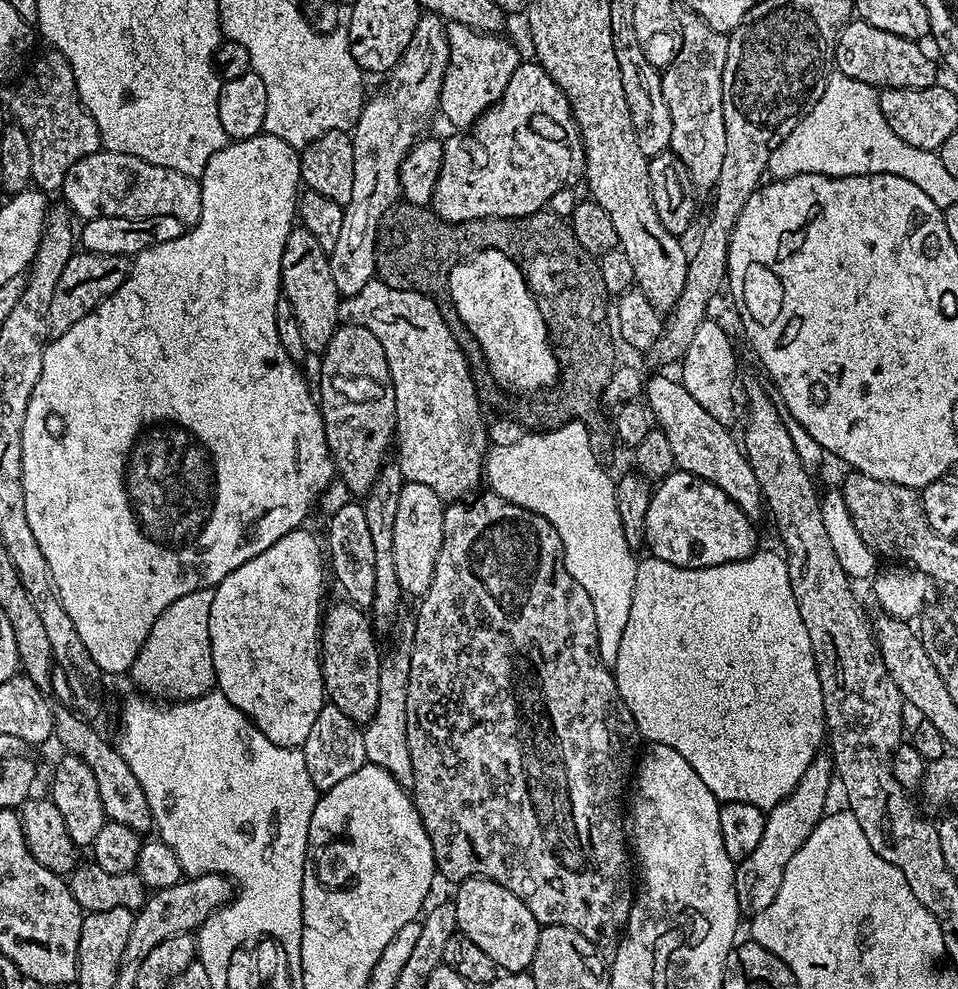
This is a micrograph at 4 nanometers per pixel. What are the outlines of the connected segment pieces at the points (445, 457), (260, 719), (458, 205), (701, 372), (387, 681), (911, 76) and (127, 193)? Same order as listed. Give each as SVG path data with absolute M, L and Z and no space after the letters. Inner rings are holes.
M374 278L366 286L362 286L362 290L358 290L358 294L353 296L345 296L340 302L340 324L357 324L358 326L366 326L366 330L370 330L370 334L374 334L374 338L378 338L378 342L382 342L382 350L386 354L386 362L390 366L390 376L392 385L394 386L394 402L396 403L396 434L394 437L394 456L400 465L400 473L404 475L407 483L426 482L426 486L434 486L438 488L438 495L441 499L448 502L455 502L460 497L462 490L462 498L467 497L473 491L473 487L481 483L478 476L479 457L481 452L481 444L484 444L484 435L481 431L480 420L478 420L477 411L482 404L474 404L474 398L478 395L476 384L472 381L472 376L468 373L468 362L464 359L464 352L456 345L456 336L448 329L448 324L444 321L444 316L440 313L440 308L436 305L437 301L431 296L407 295L402 290L386 286L380 279ZM430 412L442 412L442 420L432 424L432 436L430 436Z
M304 526L295 528L290 534L278 538L278 542L274 542L274 546L262 550L262 554L250 558L250 562L238 566L238 570L231 572L225 580L216 585L214 602L210 602L210 622L208 625L210 626L210 650L212 651L214 674L216 675L215 687L241 714L251 720L255 728L262 730L262 734L266 734L266 738L270 738L270 742L274 742L274 746L282 746L283 748L302 749L304 747L313 723L317 721L319 710L326 704L324 675L320 669L320 626L322 623L320 599L324 596L326 556L322 551L321 541L319 544L315 534L307 532L306 529L307 527Z
M521 62L504 96L467 130L444 140L442 170L431 209L452 224L482 218L529 216L548 204L571 180L584 175L584 143L566 94L538 62Z
M705 318L694 330L694 339L686 346L686 354L679 365L679 383L690 390L694 402L706 410L718 422L731 425L736 416L736 400L732 395L736 392L736 348L728 337L728 332L713 318Z
M404 642L381 655L378 670L378 710L374 710L374 718L370 718L362 728L367 763L386 770L386 774L390 774L394 782L409 790L414 786L414 762L410 762L410 742L406 742L406 698L411 653L411 643Z
M853 18L836 35L834 68L839 75L866 82L877 90L930 88L937 83L936 64L920 47L915 40L907 40L886 30L878 30L878 26L870 26L862 19Z
M101 150L74 162L64 175L62 189L63 203L67 204L73 217L81 221L113 216L114 218L154 218L158 214L170 214L170 218L178 218L185 226L198 222L202 214L202 190L197 177L187 176L178 170L170 170L166 166L154 166L137 156Z

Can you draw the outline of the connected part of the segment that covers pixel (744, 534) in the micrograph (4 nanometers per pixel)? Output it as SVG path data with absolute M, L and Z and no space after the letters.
M672 471L655 485L646 511L645 540L655 559L679 568L709 568L744 560L757 551L753 517L747 516L718 486L689 472Z

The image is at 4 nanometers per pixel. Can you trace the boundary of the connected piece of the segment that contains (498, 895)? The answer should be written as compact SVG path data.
M472 876L455 885L456 927L470 942L476 943L490 958L494 958L497 969L504 972L528 972L534 962L534 950L538 950L538 934L542 925L536 921L534 914L506 886L498 886L498 882L484 880L481 876Z

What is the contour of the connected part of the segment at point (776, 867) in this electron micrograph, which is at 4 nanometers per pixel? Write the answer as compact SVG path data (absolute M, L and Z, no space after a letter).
M817 754L810 766L802 769L794 790L780 798L772 809L767 809L762 842L758 842L757 848L736 864L734 890L738 894L740 911L745 917L755 917L757 912L766 910L766 906L774 902L782 887L782 874L786 874L790 862L803 849L806 838L810 838L812 831L820 827L821 820L825 819L824 807L828 804L828 791L832 784L834 769L831 755Z

